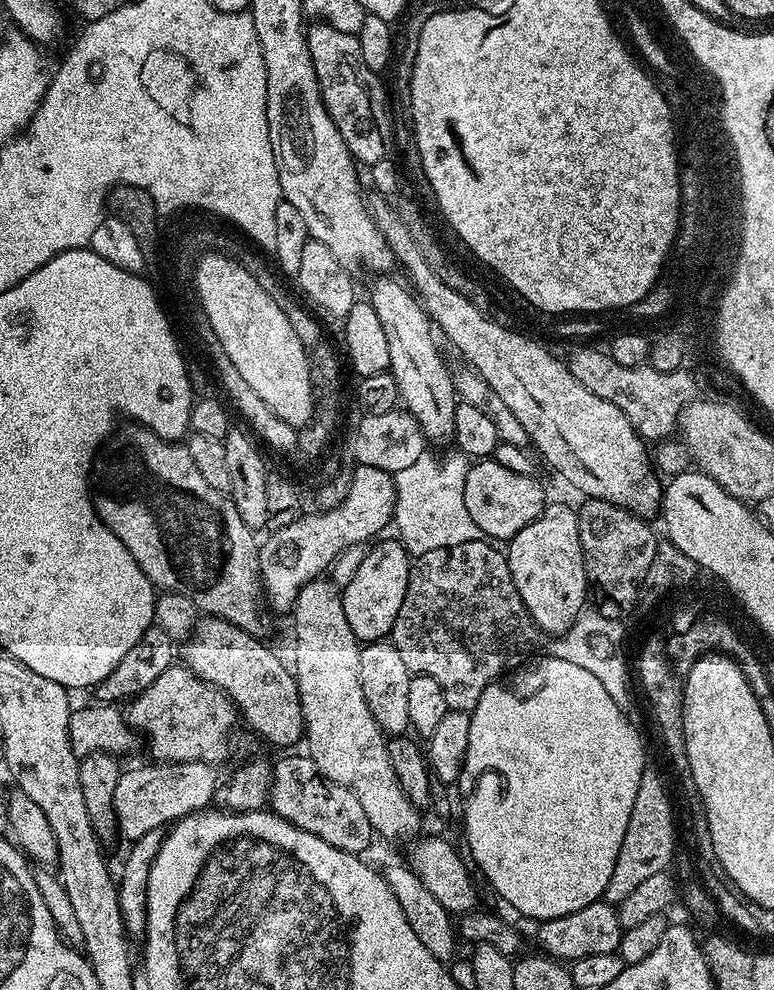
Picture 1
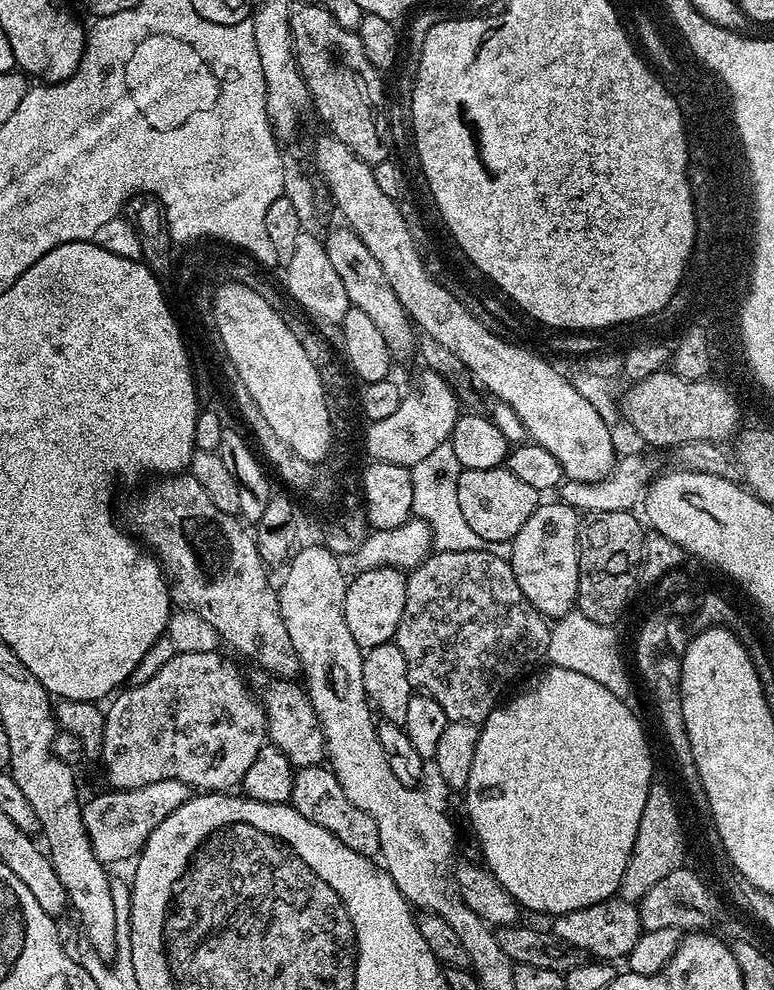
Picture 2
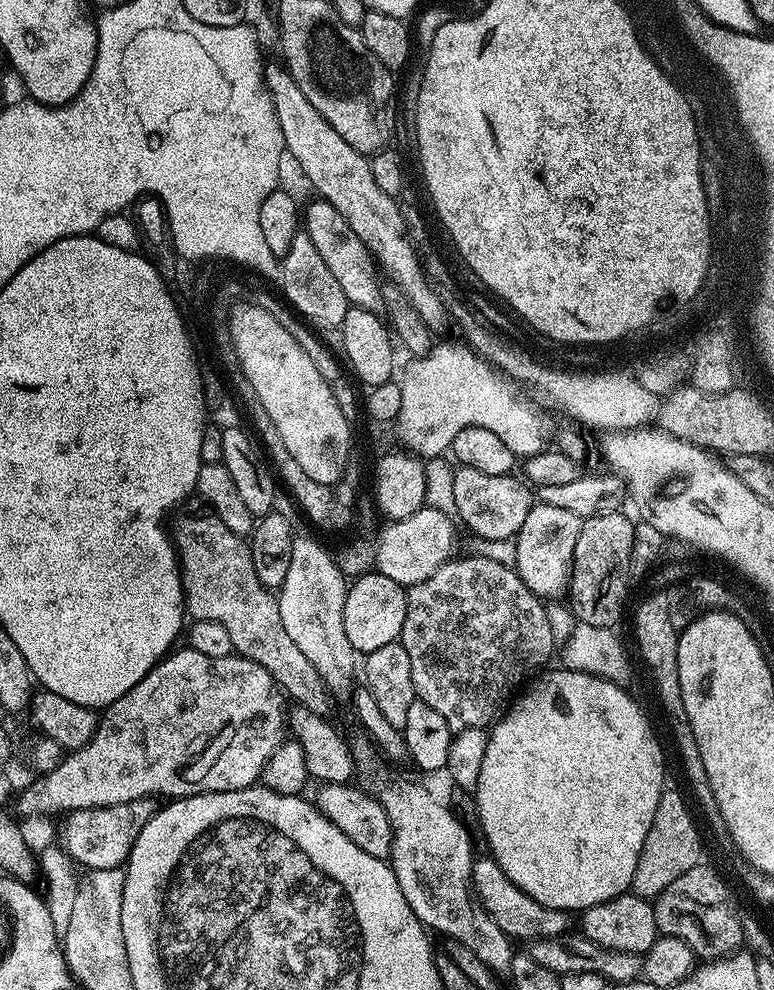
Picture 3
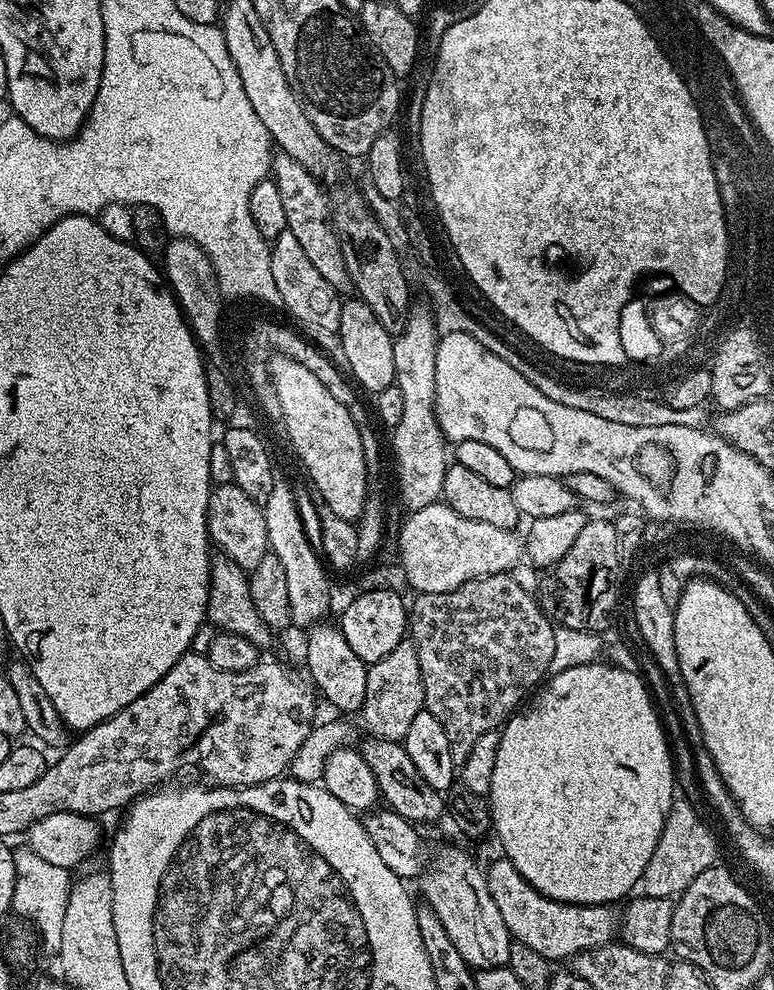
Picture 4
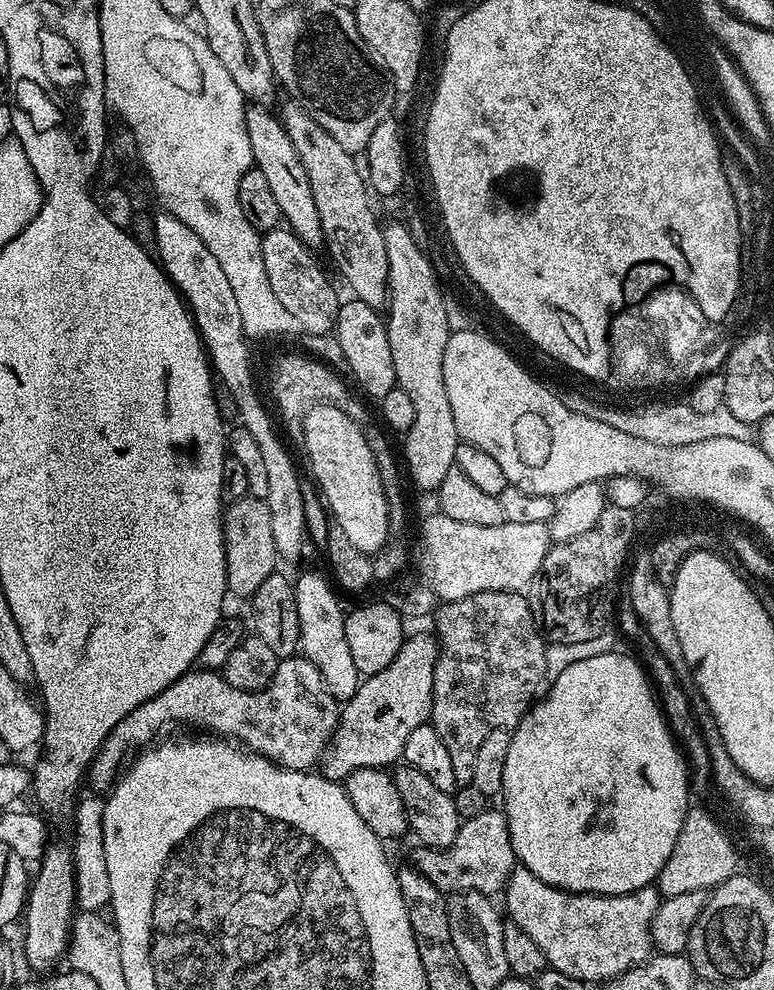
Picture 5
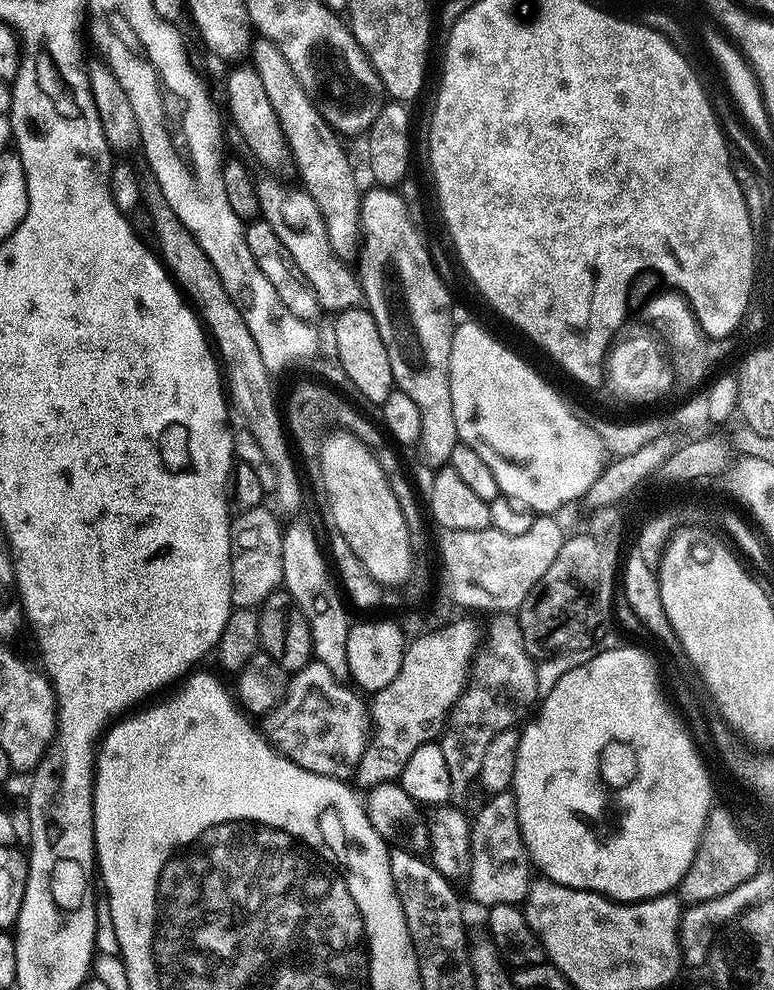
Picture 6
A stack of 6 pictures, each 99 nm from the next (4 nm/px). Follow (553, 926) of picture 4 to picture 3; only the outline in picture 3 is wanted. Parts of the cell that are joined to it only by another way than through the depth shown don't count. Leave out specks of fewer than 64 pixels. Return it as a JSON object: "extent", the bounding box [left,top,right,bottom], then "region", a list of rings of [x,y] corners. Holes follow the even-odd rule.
{"extent":[472,854,569,941],"region":[[[484,854],[472,861],[472,890],[476,893],[476,898],[481,906],[498,922],[498,930],[502,930],[513,941],[525,940],[550,940],[556,936],[563,936],[569,931],[569,913],[557,908],[547,908],[542,906],[542,902],[534,902],[530,894],[526,894],[498,866],[498,862],[493,860],[491,855]]]}

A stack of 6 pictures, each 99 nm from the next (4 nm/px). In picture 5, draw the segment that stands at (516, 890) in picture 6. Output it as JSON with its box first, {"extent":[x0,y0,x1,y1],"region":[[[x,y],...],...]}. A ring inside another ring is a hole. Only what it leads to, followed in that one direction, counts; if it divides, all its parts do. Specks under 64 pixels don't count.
{"extent":[414,810,518,898],"region":[[[485,810],[478,818],[470,818],[461,823],[458,838],[450,848],[421,847],[414,860],[415,867],[420,869],[434,886],[438,886],[445,894],[462,892],[480,892],[483,896],[492,898],[503,893],[508,885],[510,874],[518,866],[514,846],[510,842],[508,819],[503,811]]]}

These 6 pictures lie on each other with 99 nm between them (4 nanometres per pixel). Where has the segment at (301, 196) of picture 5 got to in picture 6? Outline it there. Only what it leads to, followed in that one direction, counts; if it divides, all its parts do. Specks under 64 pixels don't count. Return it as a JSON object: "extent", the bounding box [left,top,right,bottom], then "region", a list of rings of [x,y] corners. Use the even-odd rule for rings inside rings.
{"extent":[224,66,293,174],"region":[[[236,66],[232,73],[228,76],[228,81],[224,84],[224,92],[228,95],[228,108],[226,104],[226,112],[232,115],[232,124],[236,127],[238,135],[244,139],[246,147],[252,151],[252,156],[264,168],[272,174],[280,174],[283,168],[291,169],[293,167],[291,150],[288,148],[286,134],[283,133],[282,126],[279,125],[278,116],[275,110],[270,106],[269,97],[266,95],[265,87],[262,86],[262,78],[259,77],[256,69],[252,66],[240,68],[244,66]]]}

